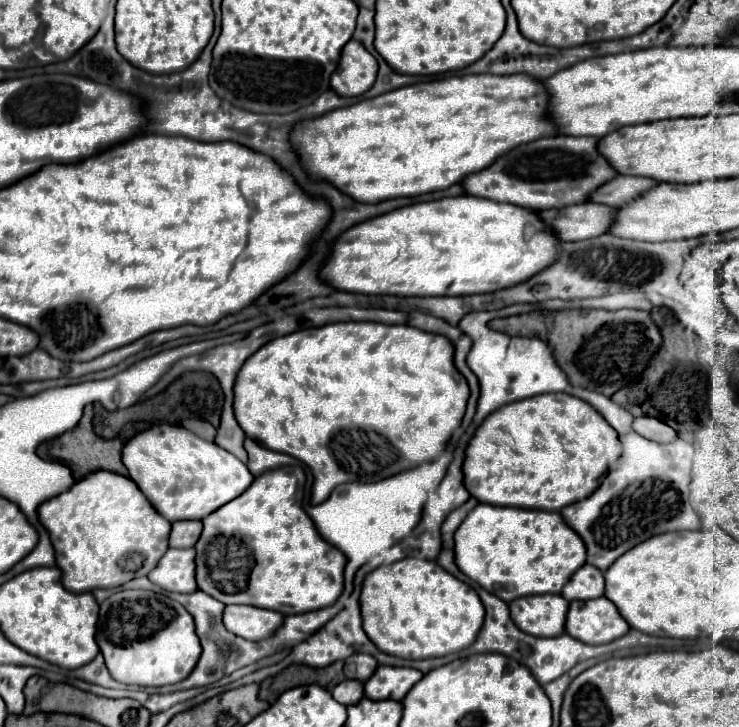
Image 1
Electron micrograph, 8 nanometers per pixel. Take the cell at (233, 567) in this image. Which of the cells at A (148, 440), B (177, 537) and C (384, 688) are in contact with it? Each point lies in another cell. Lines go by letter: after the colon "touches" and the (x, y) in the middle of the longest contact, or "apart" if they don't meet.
A: touches (229, 501)
B: touches (201, 532)
C: apart

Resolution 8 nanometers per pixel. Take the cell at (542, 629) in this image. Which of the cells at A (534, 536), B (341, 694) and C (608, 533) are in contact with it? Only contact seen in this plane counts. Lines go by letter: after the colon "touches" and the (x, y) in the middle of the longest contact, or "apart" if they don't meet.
A: touches (534, 594)
B: apart
C: apart

